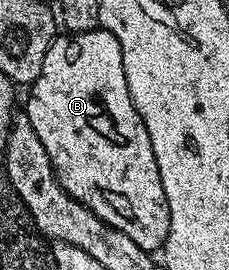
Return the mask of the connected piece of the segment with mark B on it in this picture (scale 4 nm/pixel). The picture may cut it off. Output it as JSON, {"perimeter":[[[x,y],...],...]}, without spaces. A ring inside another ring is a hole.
{"perimeter":[[[99,28],[83,34],[55,37],[47,50],[47,55],[44,56],[40,76],[37,76],[36,80],[28,86],[28,92],[30,92],[30,100],[24,106],[24,113],[28,116],[32,128],[36,128],[36,136],[40,136],[40,144],[44,144],[44,152],[48,152],[54,165],[54,171],[58,173],[58,182],[61,186],[80,204],[84,204],[93,214],[100,216],[100,220],[104,220],[112,228],[120,228],[120,232],[124,232],[124,236],[132,236],[132,240],[136,240],[136,244],[140,244],[140,248],[151,252],[161,251],[166,245],[170,227],[168,200],[164,196],[164,184],[160,184],[160,168],[156,168],[152,140],[148,140],[148,128],[144,128],[144,120],[140,120],[140,112],[136,112],[136,104],[128,92],[128,80],[124,80],[124,60],[116,36],[112,36],[112,32]]]}

